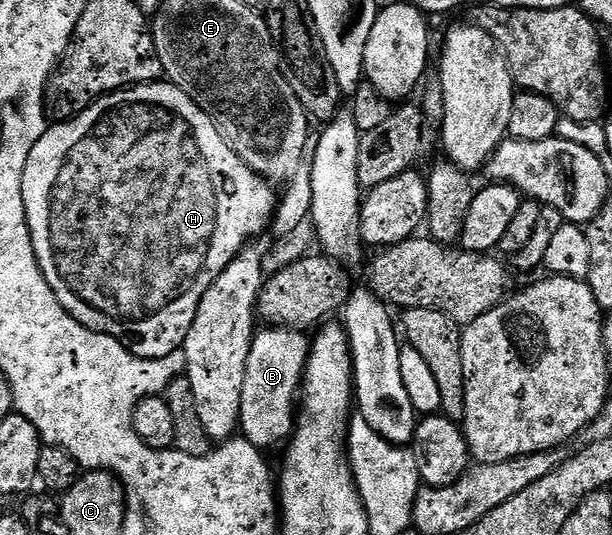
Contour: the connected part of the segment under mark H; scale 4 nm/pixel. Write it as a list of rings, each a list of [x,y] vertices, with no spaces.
[[[170,82],[133,84],[117,92],[109,92],[94,100],[84,112],[70,120],[52,123],[47,133],[29,150],[29,158],[25,162],[21,178],[25,218],[35,257],[57,302],[61,302],[61,306],[65,306],[65,310],[73,318],[77,318],[77,322],[95,332],[104,332],[117,338],[133,355],[143,360],[164,360],[169,353],[182,349],[183,339],[193,326],[193,318],[205,290],[209,290],[209,286],[223,273],[225,266],[229,266],[229,262],[250,245],[247,243],[254,236],[268,231],[277,207],[277,194],[275,196],[271,188],[274,187],[268,181],[258,176],[248,164],[241,162],[237,154],[233,154],[209,114],[205,114],[205,110],[201,110],[201,106],[197,106],[197,102],[189,98],[189,94]]]

